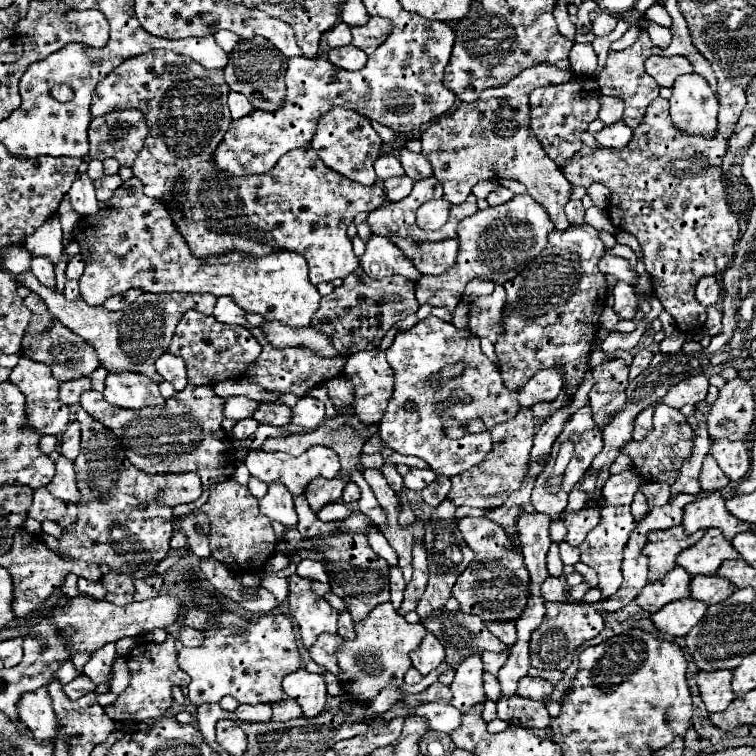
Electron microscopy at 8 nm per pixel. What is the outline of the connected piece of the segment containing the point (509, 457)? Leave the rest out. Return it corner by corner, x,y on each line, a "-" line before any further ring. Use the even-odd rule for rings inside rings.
519,409
517,417
507,421
507,425
499,425
491,431
491,435
497,439
491,451
491,457
487,461
451,477
451,491
449,497
455,501
455,505
471,505
481,509
495,509
503,505
505,497
519,489
519,485
525,479
527,473
527,461
531,451
531,439
535,435
535,417
529,409

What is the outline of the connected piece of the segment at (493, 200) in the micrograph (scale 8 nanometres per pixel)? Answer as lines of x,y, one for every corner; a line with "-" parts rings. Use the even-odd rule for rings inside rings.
497,187
495,191
491,191
487,195
489,205
503,205
505,201
511,201
511,199
513,199
513,193
509,189
505,189
505,187

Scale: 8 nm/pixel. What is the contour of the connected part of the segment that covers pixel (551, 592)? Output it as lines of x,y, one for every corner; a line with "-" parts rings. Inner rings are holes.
559,577
545,579
545,583
541,585
541,589
543,589
545,601
569,601
569,593
563,587
563,583
561,583

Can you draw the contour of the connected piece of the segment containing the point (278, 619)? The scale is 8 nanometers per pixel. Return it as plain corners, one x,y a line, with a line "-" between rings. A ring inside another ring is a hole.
195,589
191,597
218,616
218,621
204,631
205,641
199,647
183,647
179,651
179,667
191,677
187,687
187,697
193,705
219,703
221,697
231,695
239,703
279,703
283,699
281,681
287,673
303,669
293,625
287,615
265,613
251,619
237,617
233,613
223,613
205,589
-
233,627
247,627
233,637

